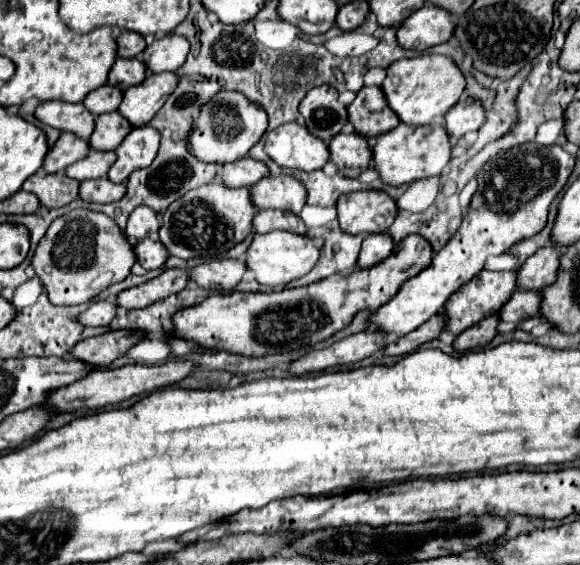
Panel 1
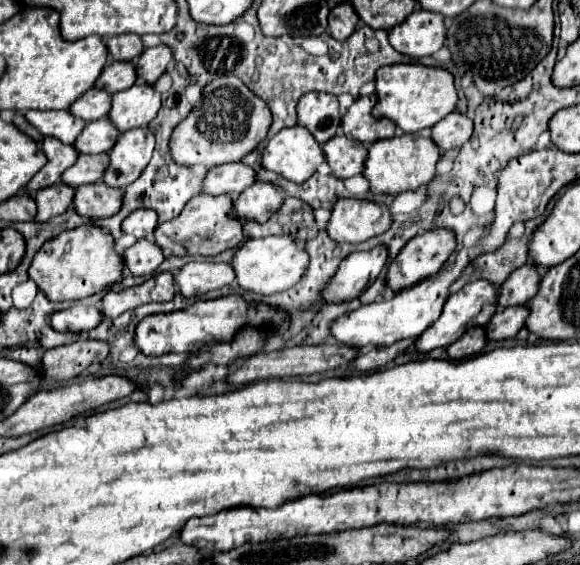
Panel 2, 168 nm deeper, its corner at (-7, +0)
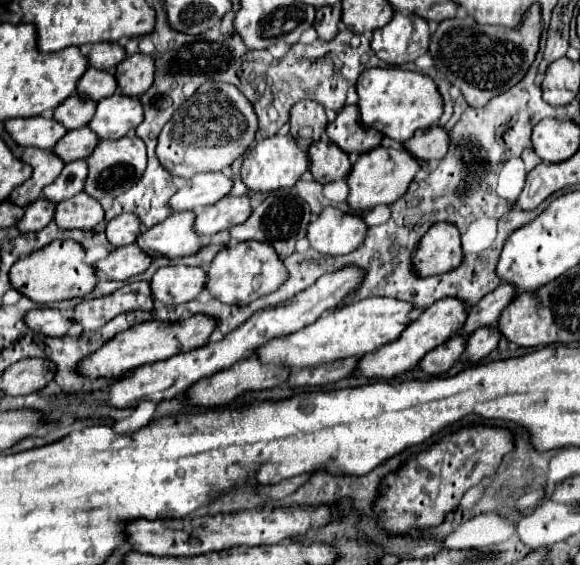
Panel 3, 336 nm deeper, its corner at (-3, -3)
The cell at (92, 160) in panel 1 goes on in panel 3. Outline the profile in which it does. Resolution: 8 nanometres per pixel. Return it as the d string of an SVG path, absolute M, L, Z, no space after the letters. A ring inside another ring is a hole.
M71 161L65 163L61 175L43 189L43 197L51 203L59 203L63 199L71 199L73 195L83 191L83 183L87 179L87 163Z

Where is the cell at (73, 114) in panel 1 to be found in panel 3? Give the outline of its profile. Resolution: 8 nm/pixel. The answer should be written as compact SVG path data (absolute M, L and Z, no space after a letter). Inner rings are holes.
M39 115L29 119L9 119L5 123L5 131L17 145L51 149L65 135L67 129L55 119Z

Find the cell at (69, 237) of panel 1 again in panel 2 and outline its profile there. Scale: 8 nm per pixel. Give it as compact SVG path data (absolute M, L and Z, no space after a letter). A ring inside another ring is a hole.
M83 224L75 230L61 232L55 240L47 240L31 262L29 278L35 280L51 302L81 300L123 280L123 256L115 252L109 232L95 224Z

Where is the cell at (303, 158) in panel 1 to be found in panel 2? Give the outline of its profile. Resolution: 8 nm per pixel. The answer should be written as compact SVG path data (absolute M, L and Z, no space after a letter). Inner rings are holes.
M303 126L279 130L265 146L261 164L293 182L305 182L325 162L323 148Z

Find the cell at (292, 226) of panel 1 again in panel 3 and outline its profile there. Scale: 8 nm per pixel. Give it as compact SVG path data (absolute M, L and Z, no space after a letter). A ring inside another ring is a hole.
M275 193L275 195L269 195L265 201L261 201L253 209L253 213L249 215L249 219L245 223L239 223L239 225L231 227L229 233L231 233L231 237L235 241L249 241L249 239L253 239L253 241L269 243L281 255L281 259L285 259L287 255L293 253L297 239L305 237L307 225L309 225L309 217L311 217L309 207L299 195Z

